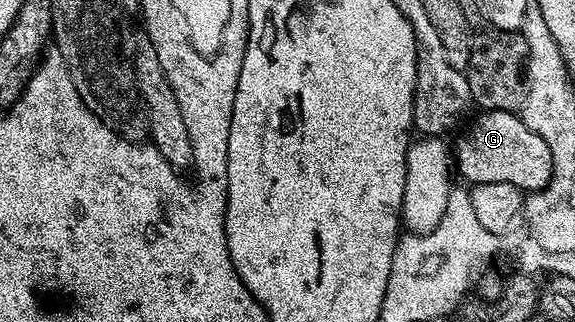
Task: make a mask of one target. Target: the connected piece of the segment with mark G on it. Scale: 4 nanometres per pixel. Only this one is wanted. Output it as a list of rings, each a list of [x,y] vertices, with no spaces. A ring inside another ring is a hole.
[[[482,110],[477,114],[479,115],[453,145],[453,161],[458,176],[460,173],[471,185],[505,181],[507,184],[517,185],[525,193],[540,191],[546,187],[552,177],[552,153],[549,150],[549,145],[537,133],[533,133],[516,112]]]

